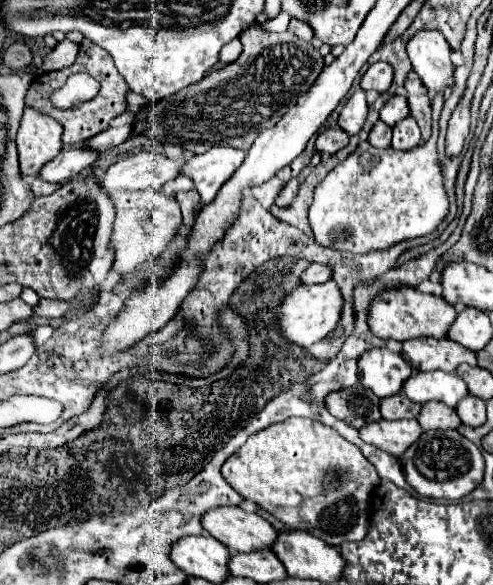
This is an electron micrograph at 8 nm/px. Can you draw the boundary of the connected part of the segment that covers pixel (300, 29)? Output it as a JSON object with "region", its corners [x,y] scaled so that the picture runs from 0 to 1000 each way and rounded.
{"region":[[[602,31],[590,34],[590,41],[586,41],[586,55],[602,58],[611,68],[623,68],[623,72],[639,62],[639,58],[635,58],[635,48],[631,48],[623,38],[611,38],[611,34],[602,34]]]}

